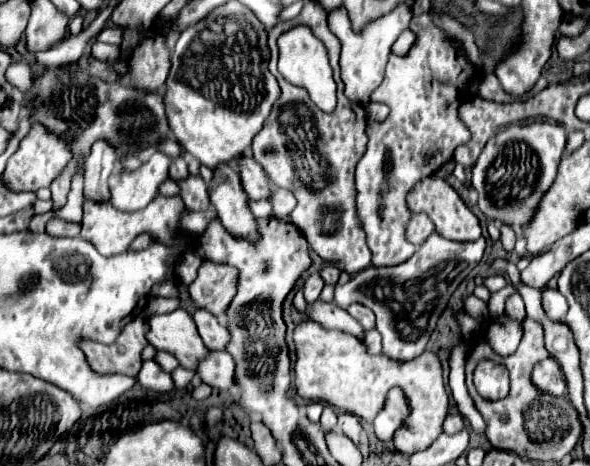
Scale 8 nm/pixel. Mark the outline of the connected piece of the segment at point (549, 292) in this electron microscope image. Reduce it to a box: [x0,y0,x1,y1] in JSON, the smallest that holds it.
[541,286,567,322]

